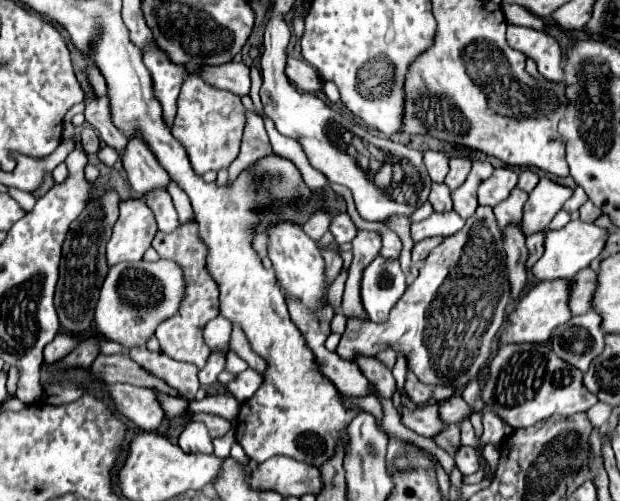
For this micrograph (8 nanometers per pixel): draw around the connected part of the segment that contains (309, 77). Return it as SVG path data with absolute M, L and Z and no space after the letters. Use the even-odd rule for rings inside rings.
M287 58L287 78L301 90L301 92L317 92L321 90L321 78L317 70L307 64L305 60Z

